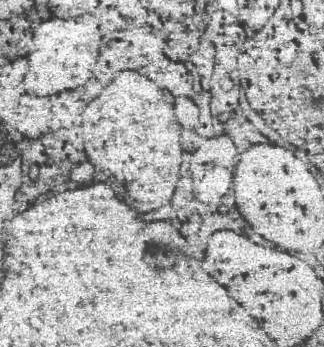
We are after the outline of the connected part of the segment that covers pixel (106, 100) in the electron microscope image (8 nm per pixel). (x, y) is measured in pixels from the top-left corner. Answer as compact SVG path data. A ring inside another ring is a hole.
M132 71L116 73L116 77L100 91L100 95L86 105L82 135L86 141L86 155L92 159L96 169L104 171L111 179L111 184L118 187L118 191L128 199L128 203L136 205L140 213L150 213L170 203L180 171L180 129L172 119L170 107L162 99L160 91L152 85L152 81Z

